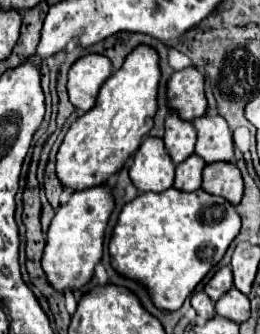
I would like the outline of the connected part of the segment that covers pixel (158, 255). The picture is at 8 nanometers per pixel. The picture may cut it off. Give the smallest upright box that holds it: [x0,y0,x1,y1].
[110,188,242,310]

